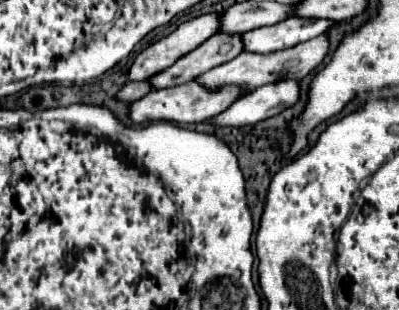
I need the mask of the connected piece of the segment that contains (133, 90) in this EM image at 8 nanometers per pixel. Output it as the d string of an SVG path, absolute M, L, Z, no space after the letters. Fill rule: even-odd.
M143 80L143 82L127 82L123 86L123 90L117 94L117 98L119 100L125 100L125 102L135 102L143 94L149 94L151 90L153 90L153 86L151 86L149 80Z

